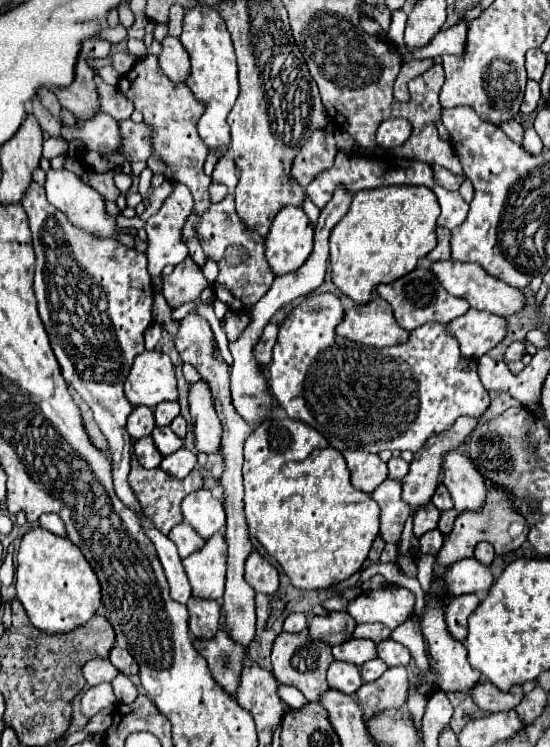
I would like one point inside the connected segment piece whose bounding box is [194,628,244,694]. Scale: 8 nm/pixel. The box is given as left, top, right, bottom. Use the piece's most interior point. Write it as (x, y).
(224, 657)

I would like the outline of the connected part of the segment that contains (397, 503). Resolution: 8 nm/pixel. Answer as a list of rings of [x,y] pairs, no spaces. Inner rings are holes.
[[[384,480],[370,496],[380,506],[380,534],[386,542],[398,542],[404,522],[412,508],[400,498],[402,484],[398,480]]]

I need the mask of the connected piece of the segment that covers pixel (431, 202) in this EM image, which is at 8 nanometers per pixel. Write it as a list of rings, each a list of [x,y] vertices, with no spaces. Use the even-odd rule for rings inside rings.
[[[382,186],[356,192],[348,214],[330,234],[330,266],[336,288],[356,304],[364,304],[378,284],[412,272],[418,260],[436,248],[438,214],[436,196],[426,186]]]

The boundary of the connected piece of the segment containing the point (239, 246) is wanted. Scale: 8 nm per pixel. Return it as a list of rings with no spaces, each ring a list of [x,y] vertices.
[[[228,194],[222,202],[212,204],[210,210],[200,218],[198,238],[208,258],[216,260],[220,266],[220,274],[214,282],[214,294],[220,302],[236,312],[250,310],[270,288],[274,274],[264,256],[264,238],[260,234],[248,232],[240,222],[234,210],[234,198]]]

